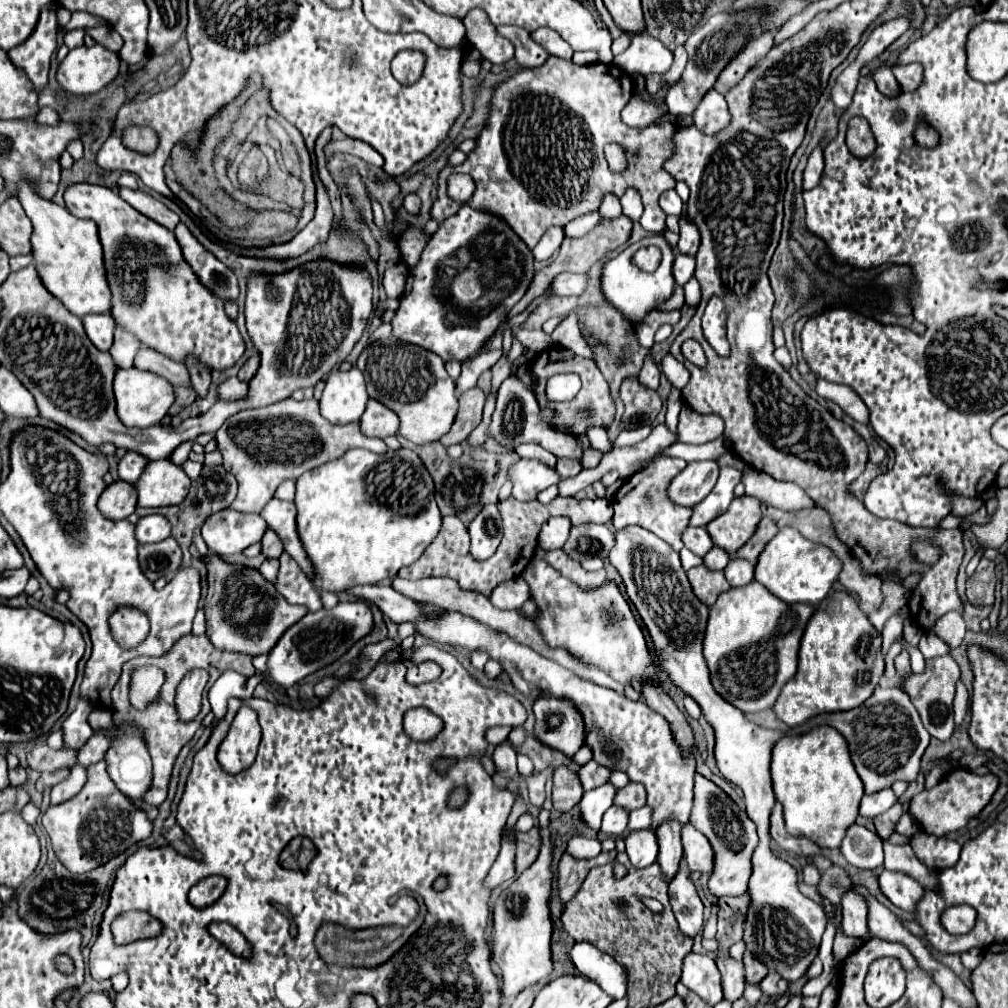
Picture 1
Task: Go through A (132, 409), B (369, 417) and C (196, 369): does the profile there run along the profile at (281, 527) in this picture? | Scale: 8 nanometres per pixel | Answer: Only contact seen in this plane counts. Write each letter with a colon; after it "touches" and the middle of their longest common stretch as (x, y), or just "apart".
A: apart
B: apart
C: apart

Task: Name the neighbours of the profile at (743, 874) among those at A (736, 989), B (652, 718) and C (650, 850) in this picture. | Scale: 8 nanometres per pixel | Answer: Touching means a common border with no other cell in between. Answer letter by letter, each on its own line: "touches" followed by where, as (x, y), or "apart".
A: apart
B: touches (692, 796)
C: apart

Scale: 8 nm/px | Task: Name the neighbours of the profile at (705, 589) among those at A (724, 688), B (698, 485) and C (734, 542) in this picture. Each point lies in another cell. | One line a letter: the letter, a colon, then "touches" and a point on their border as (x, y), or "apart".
A: touches (719, 594)
B: apart
C: apart

